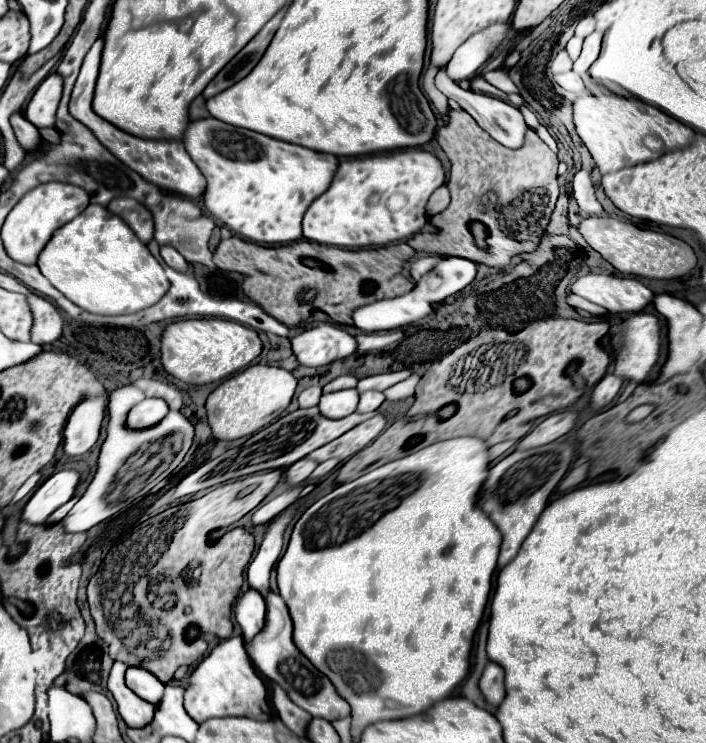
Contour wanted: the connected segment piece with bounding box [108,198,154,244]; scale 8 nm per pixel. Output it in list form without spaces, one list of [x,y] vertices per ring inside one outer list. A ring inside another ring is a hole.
[[[116,198],[108,204],[108,210],[116,216],[120,216],[124,222],[130,224],[130,228],[134,230],[134,234],[148,244],[154,236],[154,220],[152,214],[148,212],[148,208],[144,208],[140,202],[132,200],[132,198]]]

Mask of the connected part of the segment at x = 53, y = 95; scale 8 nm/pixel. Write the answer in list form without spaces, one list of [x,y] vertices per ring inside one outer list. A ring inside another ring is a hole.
[[[52,72],[32,94],[26,106],[26,118],[36,128],[52,128],[60,98],[62,98],[62,78],[56,72]]]

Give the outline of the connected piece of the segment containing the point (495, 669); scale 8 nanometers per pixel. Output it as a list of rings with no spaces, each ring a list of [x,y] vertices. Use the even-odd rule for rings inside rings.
[[[496,662],[486,664],[482,678],[480,678],[480,690],[486,696],[486,700],[492,704],[500,704],[504,700],[504,696],[506,696],[504,670]]]

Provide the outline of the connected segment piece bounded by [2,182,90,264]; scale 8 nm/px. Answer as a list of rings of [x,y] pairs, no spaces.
[[[48,182],[32,188],[10,210],[2,226],[2,242],[8,256],[20,264],[36,264],[38,254],[42,252],[42,248],[46,246],[54,230],[58,230],[60,226],[70,222],[74,216],[78,216],[88,204],[90,204],[88,192],[84,192],[80,186],[74,186],[74,184]]]

